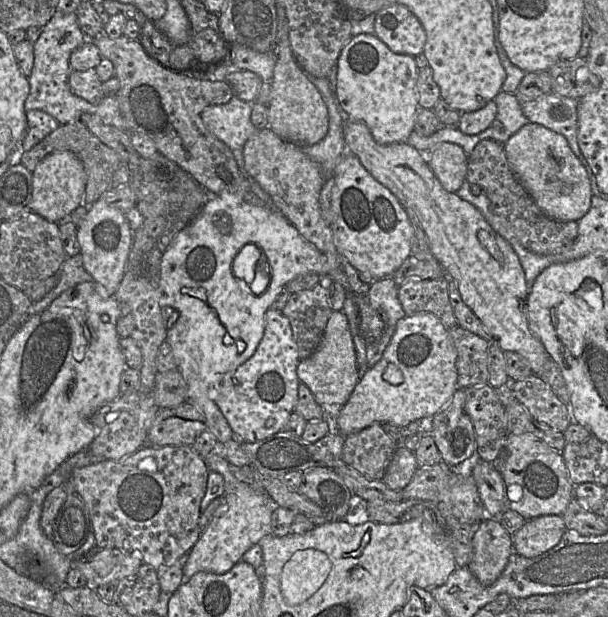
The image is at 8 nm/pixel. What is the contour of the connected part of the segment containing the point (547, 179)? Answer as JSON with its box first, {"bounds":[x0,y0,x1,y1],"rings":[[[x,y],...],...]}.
{"bounds":[503,123,592,222],"rings":[[[528,123],[513,134],[503,147],[518,182],[545,216],[555,221],[578,222],[588,212],[592,197],[590,181],[562,135],[541,125]]]}

